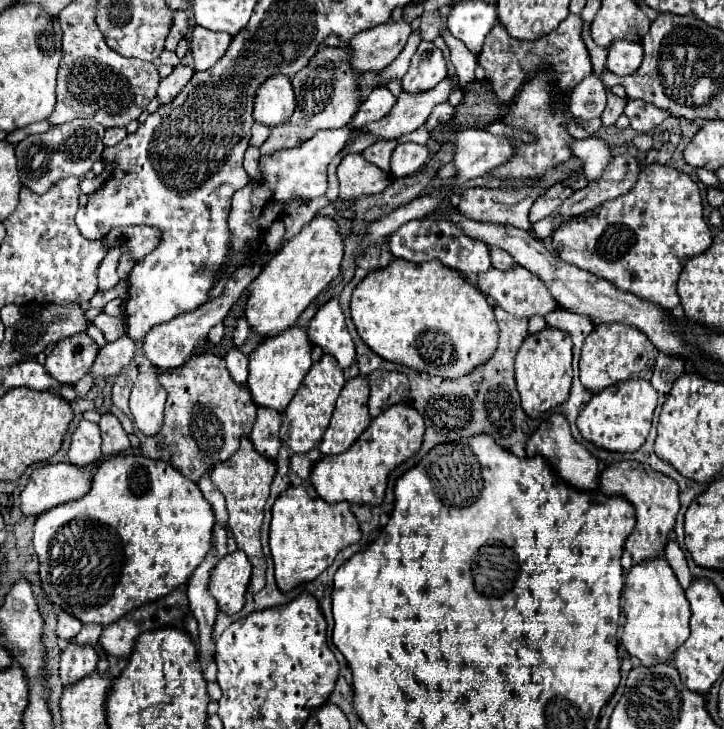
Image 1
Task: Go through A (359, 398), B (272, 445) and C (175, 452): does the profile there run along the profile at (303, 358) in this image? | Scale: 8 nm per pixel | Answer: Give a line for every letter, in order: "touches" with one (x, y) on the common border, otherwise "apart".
A: apart
B: touches (270, 408)
C: touches (251, 396)

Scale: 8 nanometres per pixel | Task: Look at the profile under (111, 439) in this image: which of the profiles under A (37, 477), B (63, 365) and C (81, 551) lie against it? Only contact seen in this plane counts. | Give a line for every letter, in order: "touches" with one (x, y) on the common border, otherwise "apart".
A: apart
B: apart
C: touches (113, 455)

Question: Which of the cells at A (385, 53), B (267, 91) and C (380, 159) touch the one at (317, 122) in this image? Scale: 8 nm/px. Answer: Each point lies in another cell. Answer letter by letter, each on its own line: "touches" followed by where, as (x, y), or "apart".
A: touches (351, 60)
B: touches (295, 105)
C: apart

